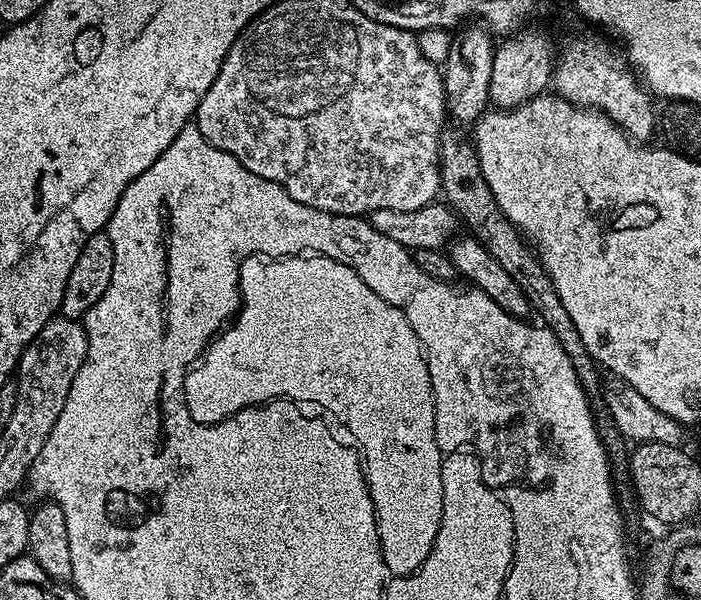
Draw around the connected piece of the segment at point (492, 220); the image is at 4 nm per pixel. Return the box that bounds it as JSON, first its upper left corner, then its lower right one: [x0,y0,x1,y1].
[440,130,602,398]

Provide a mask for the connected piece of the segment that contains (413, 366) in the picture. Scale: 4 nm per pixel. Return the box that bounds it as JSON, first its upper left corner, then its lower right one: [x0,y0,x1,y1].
[184,254,442,577]

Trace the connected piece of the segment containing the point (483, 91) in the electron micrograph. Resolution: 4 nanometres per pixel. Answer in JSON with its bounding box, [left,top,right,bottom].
[442,26,496,126]

